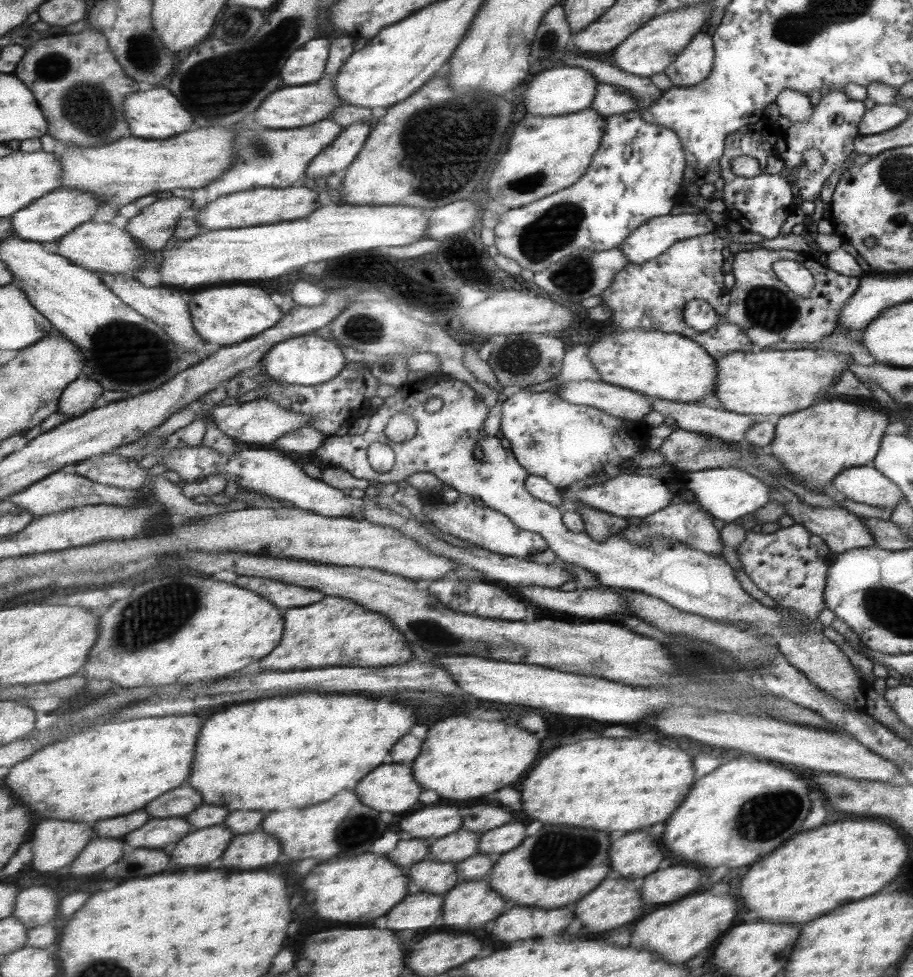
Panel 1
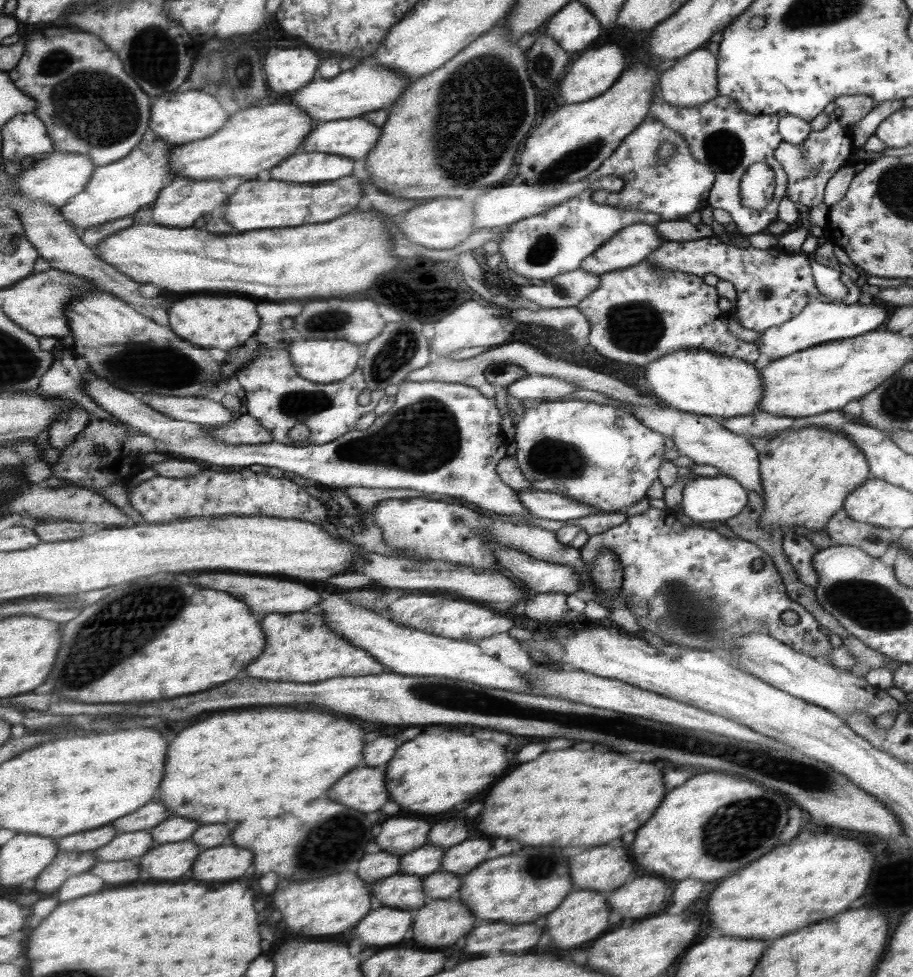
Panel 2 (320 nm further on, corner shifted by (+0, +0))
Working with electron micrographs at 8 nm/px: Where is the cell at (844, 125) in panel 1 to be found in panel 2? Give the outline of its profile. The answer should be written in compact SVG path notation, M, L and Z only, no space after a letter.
M829 121L826 127L820 131L811 131L808 137L795 146L787 142L781 142L774 150L774 158L786 171L786 200L793 204L803 204L807 208L822 203L826 182L843 166L843 161L848 158L853 150L852 131L843 128L839 121Z

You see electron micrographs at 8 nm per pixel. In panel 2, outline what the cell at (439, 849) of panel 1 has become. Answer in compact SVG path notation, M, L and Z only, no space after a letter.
M423 846L401 858L401 872L415 876L429 876L441 868L445 850L437 846Z

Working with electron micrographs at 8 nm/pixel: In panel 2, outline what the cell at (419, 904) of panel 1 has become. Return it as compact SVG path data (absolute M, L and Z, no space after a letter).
M395 908L373 910L359 926L355 928L355 938L361 938L369 946L393 946L405 938L411 930L413 918Z

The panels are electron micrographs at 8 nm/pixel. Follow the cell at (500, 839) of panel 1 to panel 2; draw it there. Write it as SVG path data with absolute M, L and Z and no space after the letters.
M483 838L467 840L455 848L449 848L443 858L443 870L457 874L457 876L465 876L471 870L475 870L481 862L485 862L491 848L493 848L493 844Z

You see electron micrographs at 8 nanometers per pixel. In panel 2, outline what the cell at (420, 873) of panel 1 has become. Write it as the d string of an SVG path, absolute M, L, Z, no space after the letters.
M397 874L383 878L375 884L375 898L373 902L381 902L381 906L395 906L395 908L421 908L425 906L425 890L423 878Z

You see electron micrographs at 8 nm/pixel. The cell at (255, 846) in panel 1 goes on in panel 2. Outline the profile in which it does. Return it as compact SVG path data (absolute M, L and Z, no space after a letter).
M219 846L207 850L195 862L193 878L205 882L229 882L247 872L253 864L253 852L237 846Z

